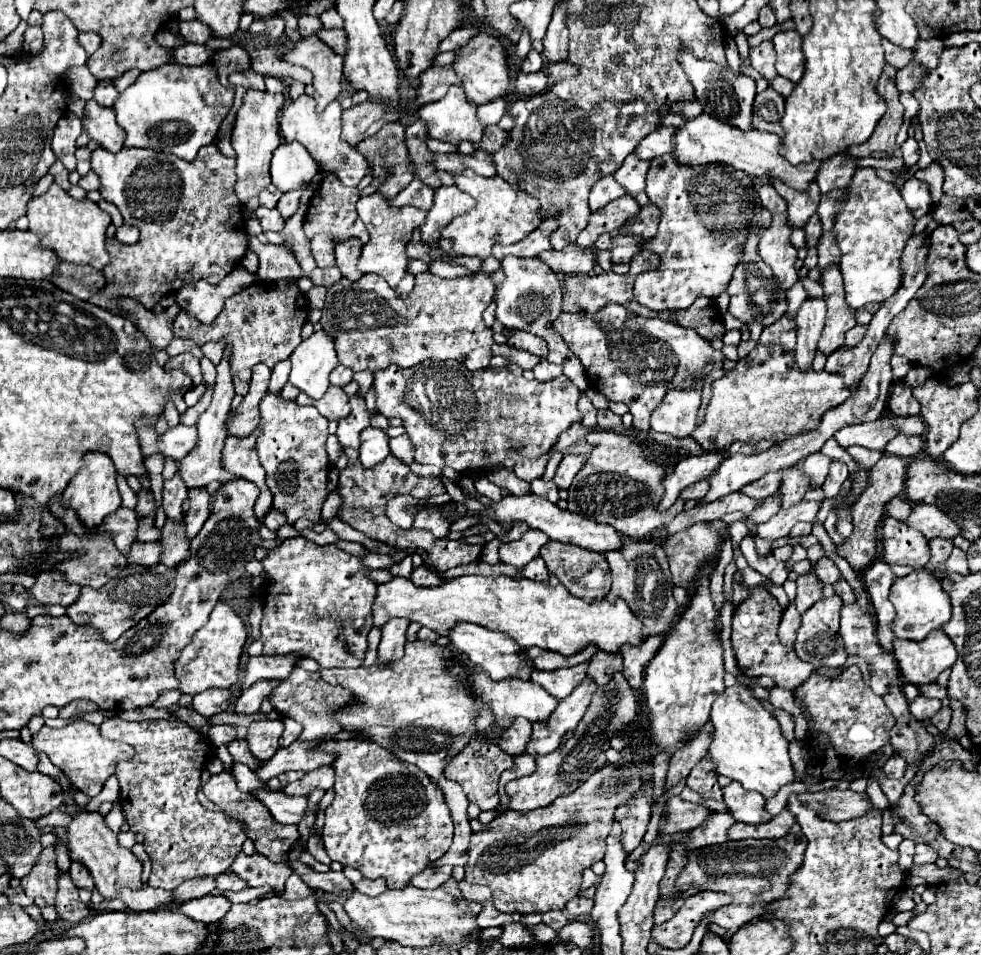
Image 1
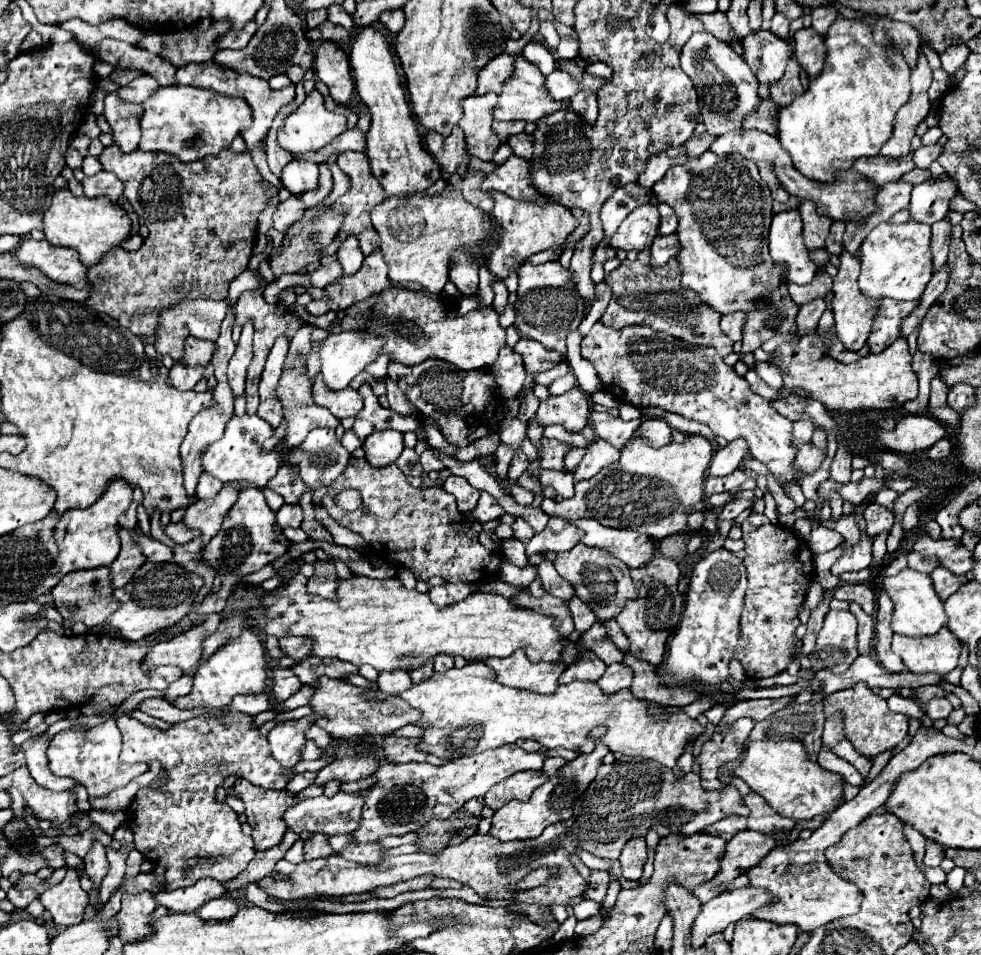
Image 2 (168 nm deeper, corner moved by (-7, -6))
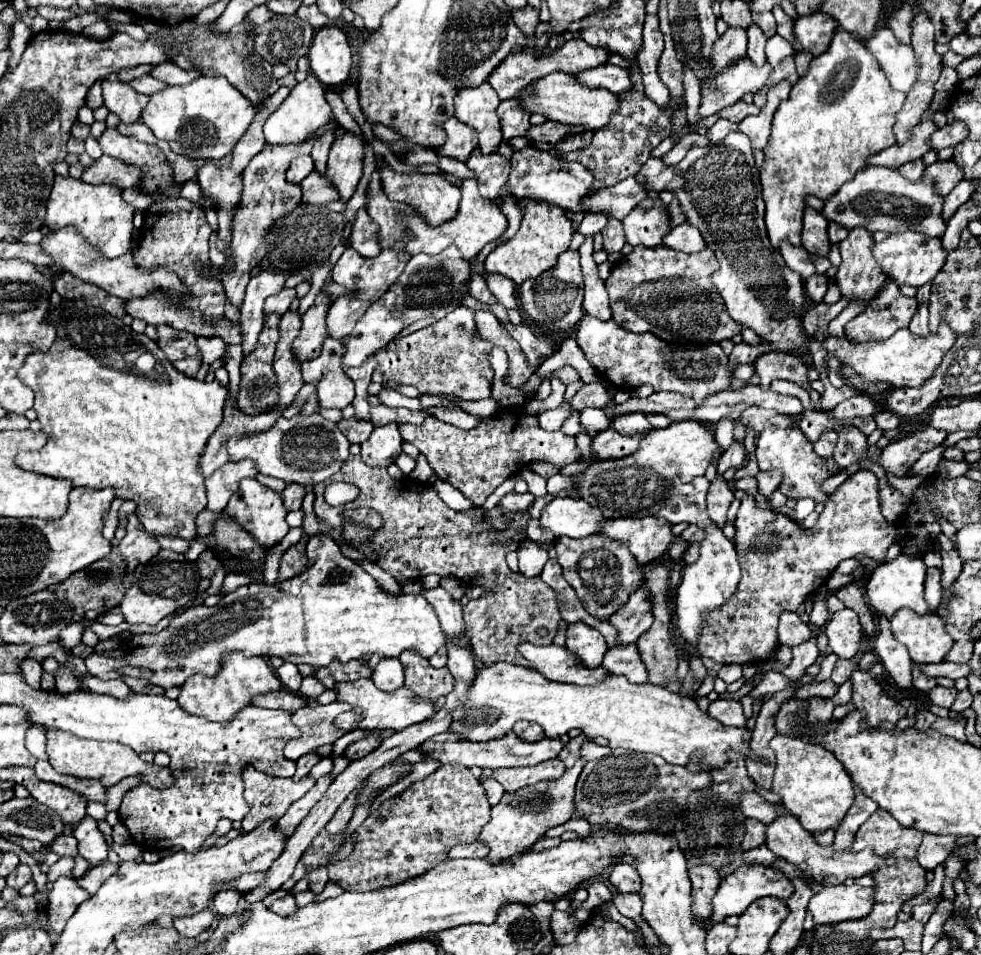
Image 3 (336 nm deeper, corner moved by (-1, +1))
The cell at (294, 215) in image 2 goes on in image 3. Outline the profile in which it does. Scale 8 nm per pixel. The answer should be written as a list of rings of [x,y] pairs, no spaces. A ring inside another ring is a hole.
[[[316,171],[310,173],[302,183],[302,203],[314,205],[324,201],[336,201],[336,189],[324,179],[324,175],[318,175]]]

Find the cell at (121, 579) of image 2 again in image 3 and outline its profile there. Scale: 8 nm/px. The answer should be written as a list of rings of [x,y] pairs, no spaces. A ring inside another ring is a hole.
[[[132,513],[132,515],[128,515],[126,535],[124,535],[124,539],[118,543],[118,551],[120,551],[120,555],[122,555],[122,557],[126,559],[126,563],[128,563],[126,571],[132,571],[136,565],[148,563],[148,561],[160,551],[160,547],[156,547],[154,535],[148,535],[148,533],[140,527],[138,517]]]

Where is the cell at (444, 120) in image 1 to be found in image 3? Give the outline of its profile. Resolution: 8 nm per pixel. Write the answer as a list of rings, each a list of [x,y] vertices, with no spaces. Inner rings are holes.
[[[482,83],[480,87],[466,87],[454,99],[454,117],[476,129],[480,139],[478,147],[484,155],[494,153],[502,143],[500,119],[496,115],[498,105],[500,97],[496,95],[490,83]]]

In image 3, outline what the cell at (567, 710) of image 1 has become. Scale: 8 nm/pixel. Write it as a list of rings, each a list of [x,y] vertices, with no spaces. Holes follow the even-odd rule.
[[[636,645],[614,647],[612,651],[606,651],[602,667],[608,673],[626,677],[630,683],[646,683],[648,681],[648,671],[646,671],[644,663],[640,663],[640,653],[636,651]]]

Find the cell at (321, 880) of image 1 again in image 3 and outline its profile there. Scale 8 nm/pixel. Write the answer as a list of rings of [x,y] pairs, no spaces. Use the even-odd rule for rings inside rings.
[[[246,765],[242,771],[244,777],[244,799],[250,805],[250,813],[242,819],[244,833],[254,831],[264,821],[278,821],[288,807],[308,793],[314,787],[314,779],[304,777],[298,783],[292,779],[270,777],[262,771],[256,771],[252,765]]]

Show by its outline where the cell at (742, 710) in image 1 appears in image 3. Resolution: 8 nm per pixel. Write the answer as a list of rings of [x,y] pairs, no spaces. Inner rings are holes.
[[[776,735],[768,747],[776,753],[772,791],[782,797],[786,811],[792,813],[810,833],[836,827],[854,799],[854,783],[836,755],[798,735]]]

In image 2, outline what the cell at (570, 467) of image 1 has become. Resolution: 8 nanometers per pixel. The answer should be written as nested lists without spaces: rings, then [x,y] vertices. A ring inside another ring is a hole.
[[[596,440],[594,444],[590,444],[586,448],[586,454],[584,454],[582,462],[578,464],[578,468],[574,472],[574,482],[588,480],[588,478],[596,476],[602,468],[618,462],[618,458],[620,458],[620,450],[618,448],[614,448],[606,440]]]

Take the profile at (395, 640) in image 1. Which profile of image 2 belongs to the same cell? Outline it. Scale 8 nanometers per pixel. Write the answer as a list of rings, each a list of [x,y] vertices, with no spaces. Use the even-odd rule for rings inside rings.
[[[398,670],[392,674],[380,674],[380,678],[378,678],[378,688],[390,696],[396,696],[396,694],[408,690],[408,686],[412,686],[412,680],[410,680],[410,674],[404,670]]]

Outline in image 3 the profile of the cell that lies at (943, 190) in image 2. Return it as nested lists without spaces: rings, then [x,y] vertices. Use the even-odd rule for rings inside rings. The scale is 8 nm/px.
[[[938,161],[930,167],[926,167],[926,171],[922,175],[922,179],[932,181],[934,189],[940,197],[948,195],[962,181],[962,177],[964,177],[964,171],[960,171],[960,167],[956,167],[956,163],[950,163],[950,161],[946,161],[946,163]]]

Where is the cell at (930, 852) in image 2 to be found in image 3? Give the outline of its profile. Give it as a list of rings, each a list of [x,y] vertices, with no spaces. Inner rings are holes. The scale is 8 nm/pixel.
[[[924,833],[924,841],[918,849],[918,863],[924,869],[932,871],[936,865],[940,865],[948,859],[954,845],[956,845],[956,839],[952,839],[952,835],[950,837],[938,837],[938,835]]]

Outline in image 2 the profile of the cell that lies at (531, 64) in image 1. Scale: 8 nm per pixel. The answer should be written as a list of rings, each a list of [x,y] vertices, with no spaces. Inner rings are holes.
[[[530,42],[530,44],[524,48],[522,56],[524,56],[528,62],[532,62],[534,66],[538,66],[544,76],[548,76],[550,72],[554,72],[556,66],[558,66],[558,64],[556,64],[556,56],[554,56],[546,46],[542,46],[540,42]]]

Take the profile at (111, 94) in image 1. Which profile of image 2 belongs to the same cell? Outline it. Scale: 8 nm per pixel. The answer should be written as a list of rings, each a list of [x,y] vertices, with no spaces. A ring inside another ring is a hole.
[[[138,76],[134,78],[130,84],[122,86],[118,90],[120,98],[126,100],[126,102],[134,102],[134,104],[140,104],[144,102],[146,98],[150,98],[150,94],[154,94],[154,90],[158,90],[158,82],[150,76]]]

